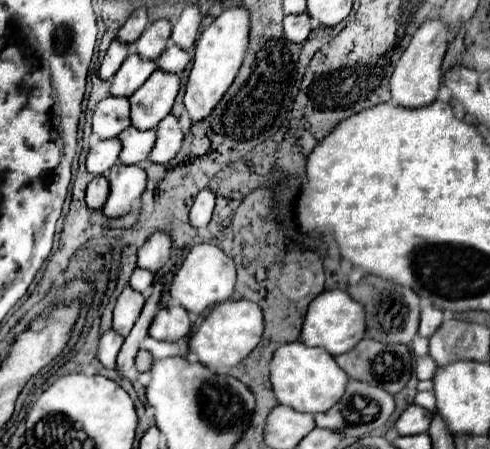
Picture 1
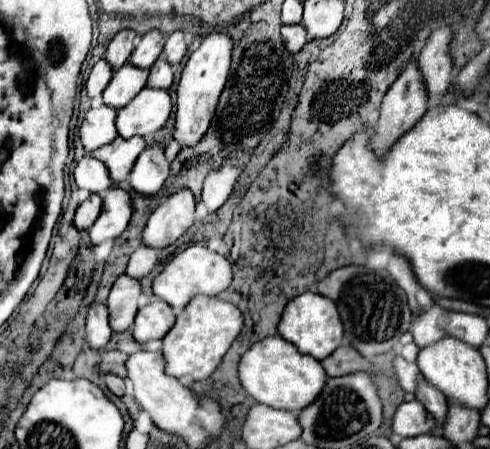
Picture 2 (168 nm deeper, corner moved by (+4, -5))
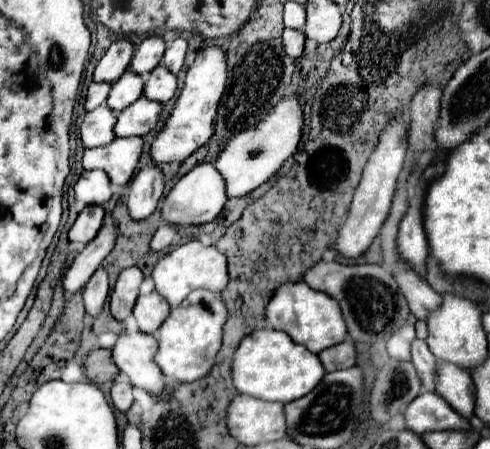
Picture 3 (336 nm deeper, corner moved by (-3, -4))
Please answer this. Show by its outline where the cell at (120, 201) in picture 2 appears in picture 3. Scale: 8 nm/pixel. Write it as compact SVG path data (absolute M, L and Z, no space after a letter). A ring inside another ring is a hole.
M102 228L98 232L98 236L88 246L84 246L82 252L76 254L74 262L70 264L70 268L66 270L64 280L62 280L62 288L64 288L66 298L74 296L78 290L84 288L84 284L90 280L94 270L112 252L114 242L116 242L116 230L114 228Z

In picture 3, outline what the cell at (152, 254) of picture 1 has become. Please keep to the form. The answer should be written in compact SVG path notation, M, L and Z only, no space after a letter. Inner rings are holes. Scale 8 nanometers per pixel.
M200 162L196 164L196 168L192 168L186 176L182 176L172 186L170 194L164 198L164 204L162 204L162 218L164 222L182 224L182 226L206 224L220 214L226 200L228 196L224 190L224 178L220 176L220 172L216 172L214 162Z

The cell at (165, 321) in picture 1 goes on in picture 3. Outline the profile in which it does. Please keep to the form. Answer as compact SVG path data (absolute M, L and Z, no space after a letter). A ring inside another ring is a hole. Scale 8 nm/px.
M152 292L148 296L138 296L134 310L132 310L132 316L142 332L152 334L166 320L168 312L170 312L170 306L164 300L164 296L160 296L158 292Z

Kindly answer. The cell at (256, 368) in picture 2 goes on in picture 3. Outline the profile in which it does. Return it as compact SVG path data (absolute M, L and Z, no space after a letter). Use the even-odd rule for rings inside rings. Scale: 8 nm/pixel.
M258 328L244 336L232 356L232 382L240 394L248 394L268 402L292 402L312 392L324 376L324 366L318 356L308 352L302 344L294 344L288 334L272 328Z

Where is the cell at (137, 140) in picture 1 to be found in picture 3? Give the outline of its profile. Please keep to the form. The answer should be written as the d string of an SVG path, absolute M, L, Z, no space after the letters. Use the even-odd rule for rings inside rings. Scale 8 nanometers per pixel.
M116 138L108 146L84 150L84 170L104 170L114 186L130 182L142 152L142 138Z

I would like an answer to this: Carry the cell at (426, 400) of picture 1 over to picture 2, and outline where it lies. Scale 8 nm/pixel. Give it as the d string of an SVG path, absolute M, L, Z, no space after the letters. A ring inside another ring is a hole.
M401 355L395 357L393 365L395 365L395 373L397 373L397 379L399 379L401 387L403 387L407 393L415 393L417 387L419 387L419 381L423 379L423 375L421 375L421 371L417 369L417 365L403 361Z

